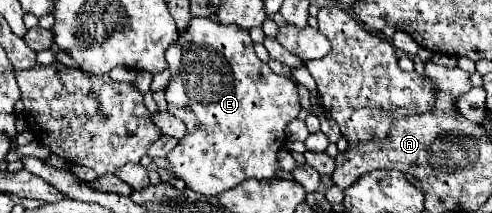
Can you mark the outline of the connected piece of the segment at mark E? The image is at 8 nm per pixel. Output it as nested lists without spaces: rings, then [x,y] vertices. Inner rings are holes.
[[[192,17],[188,31],[182,31],[176,43],[168,47],[166,61],[172,73],[166,87],[168,111],[186,125],[184,139],[166,155],[170,173],[202,195],[220,195],[246,179],[276,179],[274,173],[280,169],[276,155],[286,143],[286,125],[298,117],[302,107],[298,101],[298,85],[288,77],[276,75],[268,63],[256,57],[250,33],[236,25]]]

